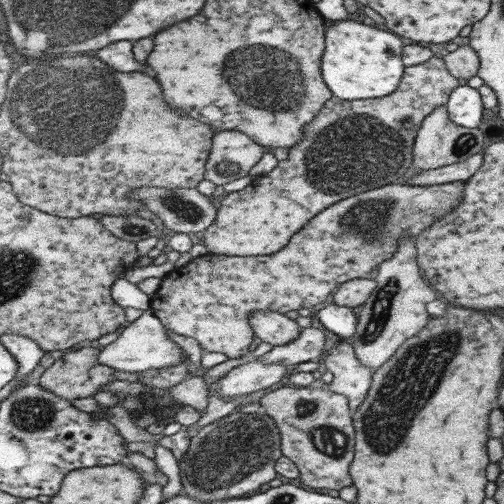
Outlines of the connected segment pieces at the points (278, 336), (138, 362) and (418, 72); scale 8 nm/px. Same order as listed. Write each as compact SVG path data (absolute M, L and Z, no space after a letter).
M256 310L252 313L252 326L256 335L275 347L292 343L299 339L304 328L286 314L273 310Z
M153 309L144 312L142 318L126 327L124 332L116 341L102 348L100 361L104 365L111 366L117 370L134 373L146 373L150 368L162 370L172 365L178 365L180 361L186 361L189 355L170 338L162 319L156 315Z
M442 57L430 58L422 64L415 64L414 66L407 66L404 69L402 80L398 85L398 88L389 95L380 98L371 98L361 101L347 101L341 98L333 96L330 101L326 103L323 109L320 110L318 116L312 121L312 125L307 127L307 138L304 143L301 143L298 147L291 149L290 156L287 160L280 162L276 169L272 172L253 179L252 182L240 192L232 192L224 202L222 202L222 208L219 208L218 218L216 222L205 231L205 238L203 243L208 246L208 252L214 254L226 254L226 256L266 256L266 254L276 254L280 250L284 250L290 240L308 225L312 221L312 217L316 216L317 212L323 212L328 206L336 205L336 202L351 198L352 196L359 196L361 193L380 188L380 186L386 186L400 182L402 178L409 175L411 165L413 162L413 147L415 139L417 138L418 131L422 125L422 121L430 112L434 112L438 106L446 104L449 100L450 93L454 88L460 86L458 79L452 76L445 65L445 60Z

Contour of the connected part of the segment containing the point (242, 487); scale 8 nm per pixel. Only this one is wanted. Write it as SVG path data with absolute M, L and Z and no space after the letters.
M264 407L254 413L232 412L194 436L190 452L179 461L184 489L206 502L245 497L278 478L277 465L284 455L280 425Z

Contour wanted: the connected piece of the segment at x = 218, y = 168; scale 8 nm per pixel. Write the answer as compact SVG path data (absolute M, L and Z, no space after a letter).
M218 132L212 158L208 164L208 180L226 186L228 182L248 176L268 150L245 132Z

